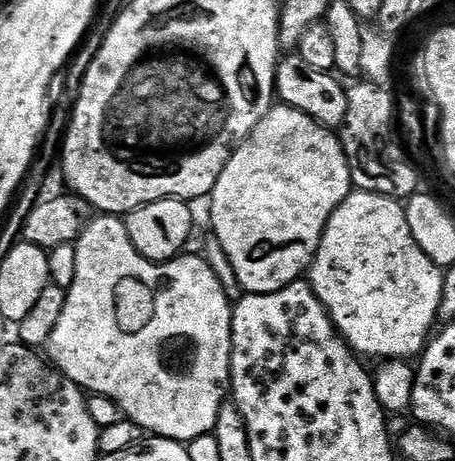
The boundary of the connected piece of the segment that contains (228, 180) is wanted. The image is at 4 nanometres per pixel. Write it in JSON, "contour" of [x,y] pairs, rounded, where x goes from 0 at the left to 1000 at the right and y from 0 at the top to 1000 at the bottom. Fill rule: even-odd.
{"contour":[[[609,226],[591,236],[569,260],[556,289],[523,317],[519,330],[503,343],[503,354],[490,364],[466,423],[457,432],[457,438],[462,436],[459,473],[468,479],[466,514],[486,531],[486,544],[503,557],[503,570],[512,575],[512,588],[521,601],[523,623],[538,638],[593,638],[596,633],[613,633],[622,625],[631,625],[642,612],[655,610],[677,588],[688,557],[697,551],[697,534],[705,525],[723,473],[736,460],[736,451],[745,451],[745,443],[754,443],[754,434],[776,410],[778,399],[771,390],[758,325],[749,317],[747,297],[730,280],[703,273],[684,252],[624,226]]]}

